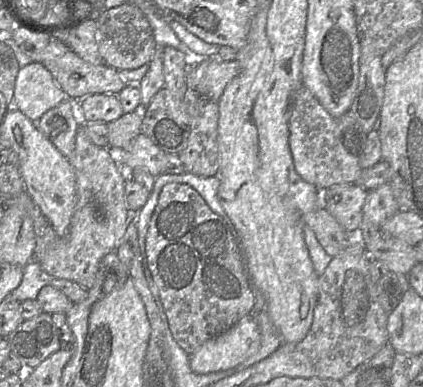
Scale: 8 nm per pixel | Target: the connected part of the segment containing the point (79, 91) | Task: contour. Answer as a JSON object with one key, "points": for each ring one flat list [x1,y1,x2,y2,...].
{"points":[[50,37,42,53,42,64,50,71,56,84,70,99,81,100,95,94,115,94,126,86,118,74,118,70,105,63,93,65,80,58,64,42]]}

